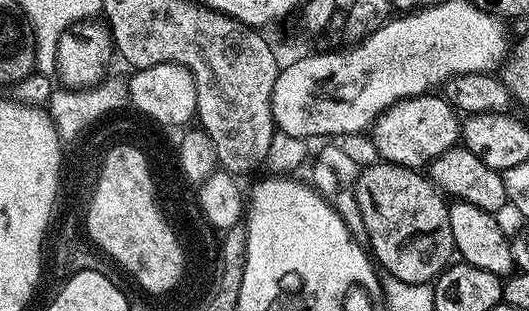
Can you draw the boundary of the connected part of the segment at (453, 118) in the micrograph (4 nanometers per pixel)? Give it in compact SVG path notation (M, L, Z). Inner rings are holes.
M445 95L409 96L381 112L372 125L373 132L374 148L385 163L422 170L459 143L460 116Z

